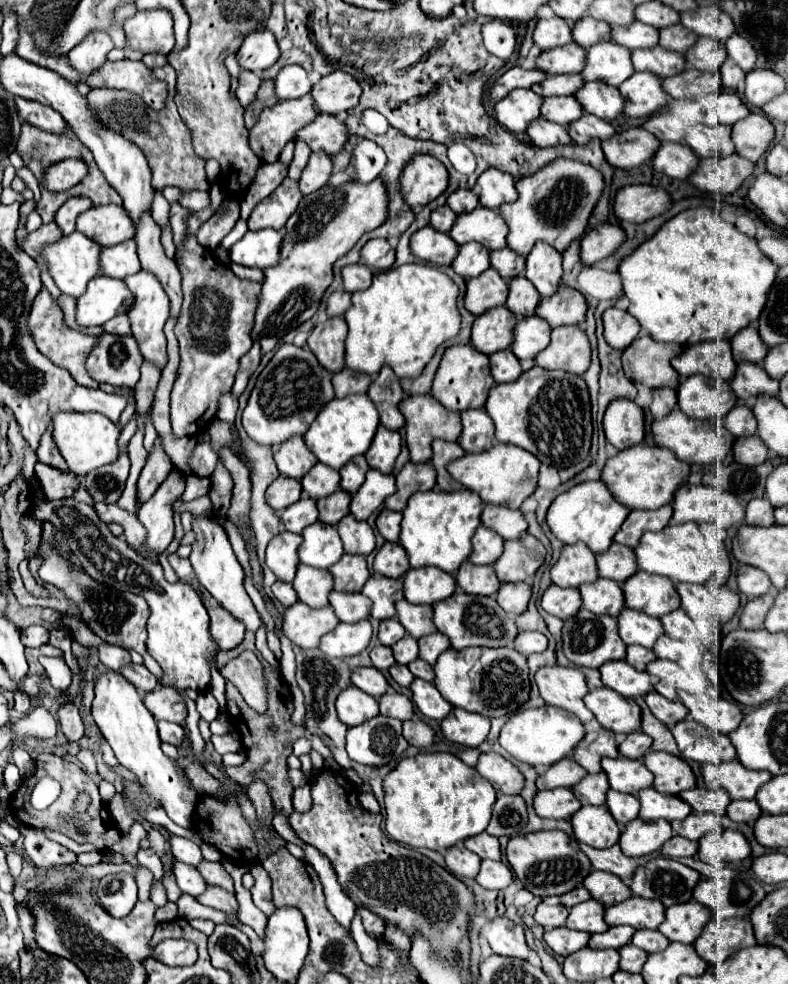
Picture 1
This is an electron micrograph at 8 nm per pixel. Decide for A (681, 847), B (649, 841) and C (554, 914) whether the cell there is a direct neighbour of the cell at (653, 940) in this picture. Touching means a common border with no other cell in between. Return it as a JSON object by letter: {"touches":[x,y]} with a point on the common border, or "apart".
{"A":"apart","B":"apart","C":"apart"}

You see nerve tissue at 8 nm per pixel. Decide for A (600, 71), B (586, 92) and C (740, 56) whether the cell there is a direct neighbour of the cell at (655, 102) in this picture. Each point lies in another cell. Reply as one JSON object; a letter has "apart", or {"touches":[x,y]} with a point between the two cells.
{"A":{"touches":[625,79]},"B":{"touches":[623,99]},"C":"apart"}

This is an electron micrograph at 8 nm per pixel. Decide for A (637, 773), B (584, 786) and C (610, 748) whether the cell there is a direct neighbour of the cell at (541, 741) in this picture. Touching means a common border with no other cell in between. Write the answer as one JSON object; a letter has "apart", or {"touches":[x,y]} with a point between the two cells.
{"A":"apart","B":"apart","C":{"touches":[577,744]}}

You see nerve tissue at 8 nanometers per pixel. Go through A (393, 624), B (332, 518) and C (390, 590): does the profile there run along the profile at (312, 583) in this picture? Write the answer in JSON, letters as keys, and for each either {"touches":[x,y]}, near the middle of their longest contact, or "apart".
{"A":"apart","B":"apart","C":"apart"}

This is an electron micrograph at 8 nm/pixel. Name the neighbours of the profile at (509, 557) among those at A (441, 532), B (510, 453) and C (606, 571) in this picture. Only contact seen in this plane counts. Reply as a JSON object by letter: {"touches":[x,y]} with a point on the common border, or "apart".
{"A":"apart","B":"apart","C":"apart"}

